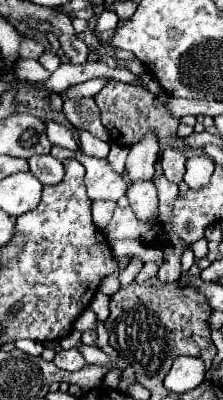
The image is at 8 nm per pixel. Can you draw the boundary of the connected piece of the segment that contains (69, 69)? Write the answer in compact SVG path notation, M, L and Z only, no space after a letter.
M91 61L91 63L81 63L81 65L59 65L59 69L47 79L45 87L53 93L61 93L77 83L89 81L93 77L107 77L107 79L121 79L125 83L141 85L139 77L133 75L131 71L125 69L111 69L101 61Z

